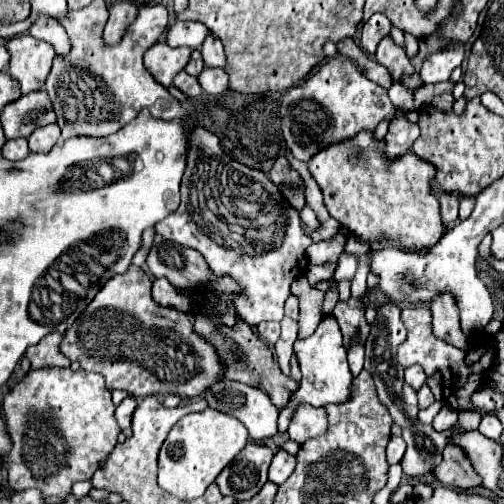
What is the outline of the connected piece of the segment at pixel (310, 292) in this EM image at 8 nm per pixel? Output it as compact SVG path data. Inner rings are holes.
M300 275L294 283L292 283L292 295L298 297L300 301L300 317L298 317L298 325L300 325L300 331L298 331L298 337L300 339L306 339L310 337L318 323L322 321L322 295L324 291L318 291L314 289L306 275Z

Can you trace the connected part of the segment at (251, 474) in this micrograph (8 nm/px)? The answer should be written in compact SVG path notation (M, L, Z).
M250 441L216 477L220 493L232 495L236 501L252 499L262 485L268 481L268 467L274 457L274 451L266 445Z

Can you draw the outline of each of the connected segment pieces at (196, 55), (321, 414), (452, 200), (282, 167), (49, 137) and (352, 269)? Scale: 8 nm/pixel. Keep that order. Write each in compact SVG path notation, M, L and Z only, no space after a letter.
M196 49L196 51L192 51L192 57L190 57L188 65L184 67L184 71L186 71L188 75L194 75L194 77L198 77L198 75L202 73L202 69L204 69L204 61L202 61L202 55L200 55L200 51Z
M298 405L290 427L288 427L288 435L292 441L296 441L298 445L302 445L306 439L310 437L318 437L326 431L326 411L324 407L316 409L312 405Z
M442 193L442 197L438 197L440 201L440 217L444 221L444 227L452 227L458 221L458 203L460 197L454 193Z
M282 155L276 159L272 171L268 173L270 181L280 189L280 193L284 195L284 199L296 209L296 211L302 211L302 207L306 205L306 199L304 199L304 183L298 175L298 171L294 171L288 163L288 159Z
M54 123L44 125L28 137L28 147L34 153L48 153L56 145L58 137L60 137L60 127L58 125L54 125Z
M342 253L340 261L338 261L338 269L336 269L336 281L352 279L354 273L356 273L356 259L352 255Z

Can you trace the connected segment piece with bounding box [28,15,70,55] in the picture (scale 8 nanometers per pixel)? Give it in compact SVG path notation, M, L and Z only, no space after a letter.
M38 15L36 21L34 21L34 23L30 25L30 29L28 29L28 35L50 43L50 45L56 49L58 55L64 55L64 53L68 53L68 49L70 49L68 35L64 33L62 25L60 25L54 17Z

